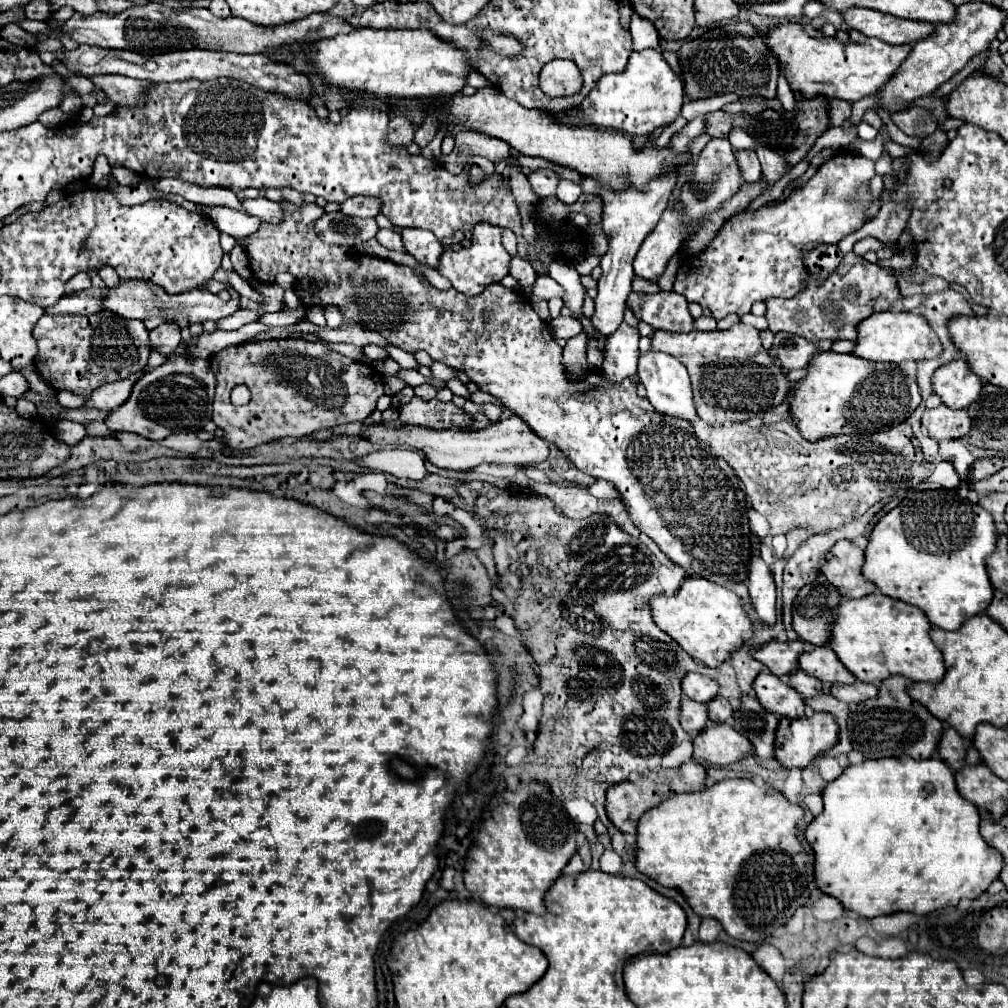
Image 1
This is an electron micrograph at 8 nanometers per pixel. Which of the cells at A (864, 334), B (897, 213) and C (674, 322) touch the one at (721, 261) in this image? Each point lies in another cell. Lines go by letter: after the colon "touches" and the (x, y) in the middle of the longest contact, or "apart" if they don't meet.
A: apart
B: touches (852, 232)
C: touches (681, 294)

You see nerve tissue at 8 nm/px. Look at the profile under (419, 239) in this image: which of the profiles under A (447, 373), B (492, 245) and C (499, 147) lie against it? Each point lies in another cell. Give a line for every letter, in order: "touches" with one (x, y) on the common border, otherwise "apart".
A: apart
B: touches (440, 258)
C: apart

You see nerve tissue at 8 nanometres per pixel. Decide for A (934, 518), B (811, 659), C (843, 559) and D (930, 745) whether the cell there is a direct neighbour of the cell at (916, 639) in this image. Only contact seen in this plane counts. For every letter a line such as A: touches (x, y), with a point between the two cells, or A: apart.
A: touches (907, 603)
B: touches (841, 662)
C: touches (859, 597)
D: touches (892, 676)

